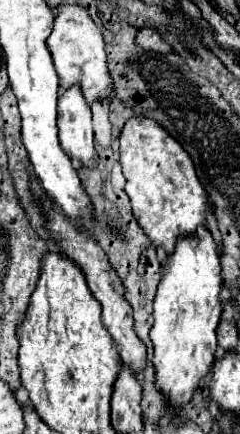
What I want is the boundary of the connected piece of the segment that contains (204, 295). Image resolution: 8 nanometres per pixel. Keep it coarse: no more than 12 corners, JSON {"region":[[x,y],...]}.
{"region":[[179,237],[155,293],[157,387],[173,407],[215,361],[221,263]]}

